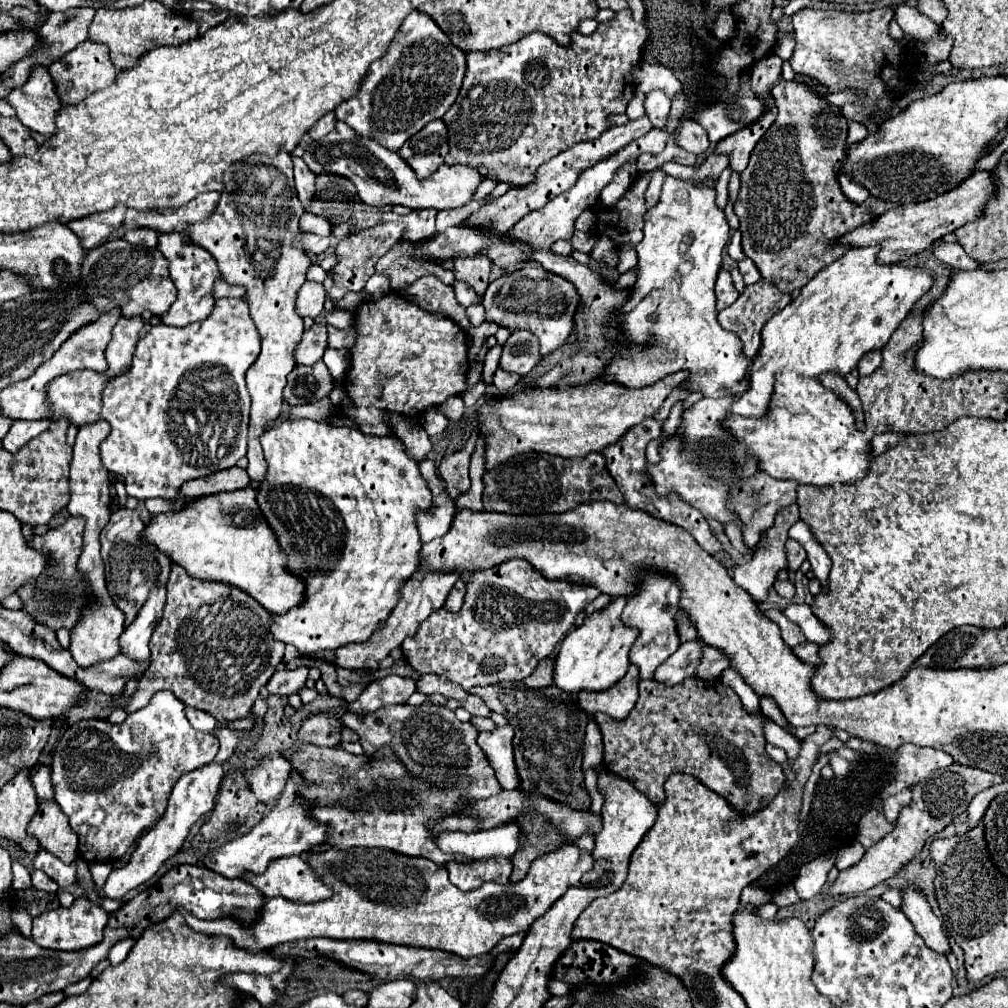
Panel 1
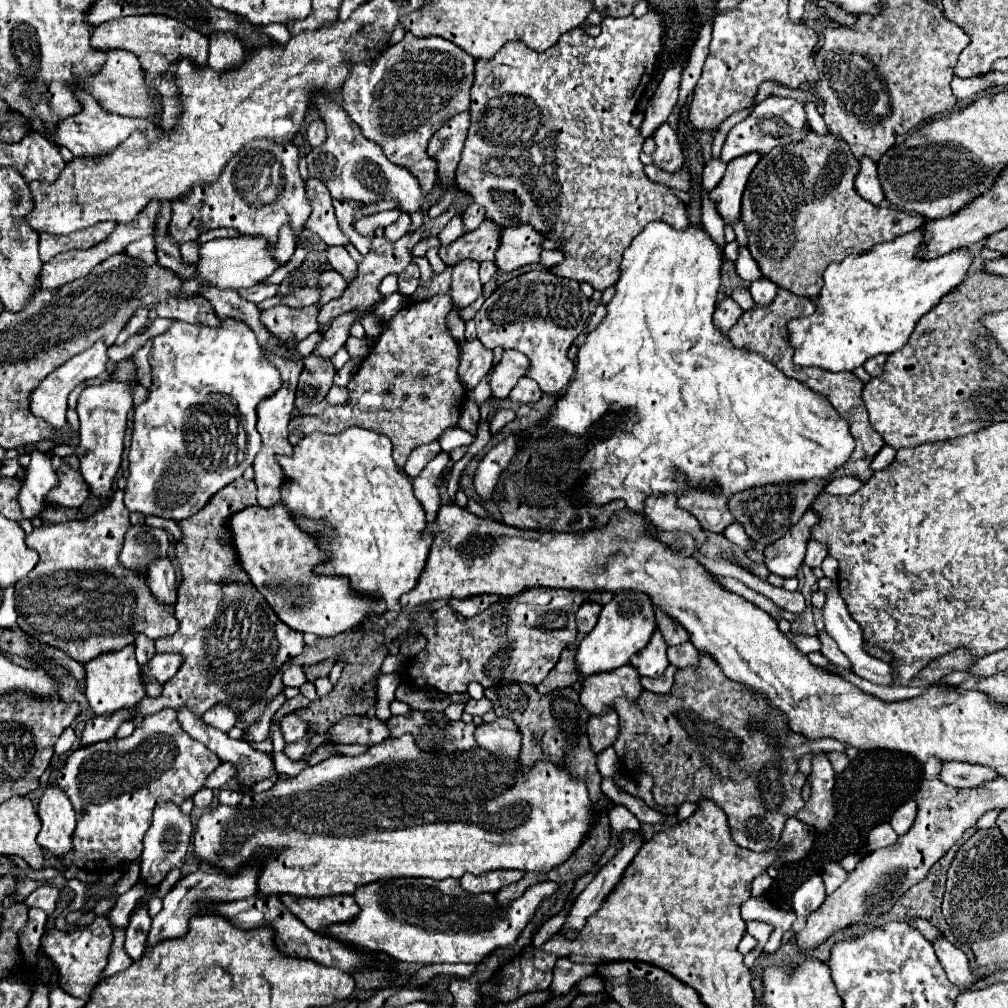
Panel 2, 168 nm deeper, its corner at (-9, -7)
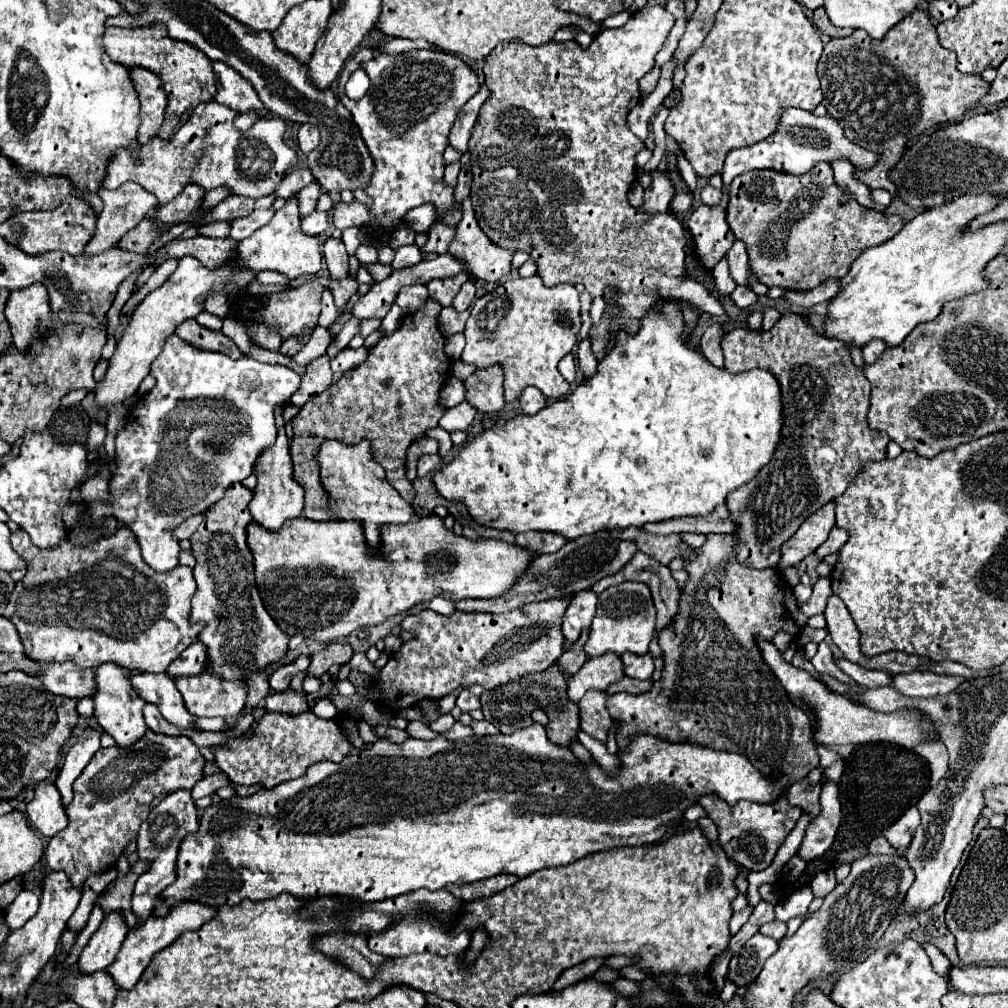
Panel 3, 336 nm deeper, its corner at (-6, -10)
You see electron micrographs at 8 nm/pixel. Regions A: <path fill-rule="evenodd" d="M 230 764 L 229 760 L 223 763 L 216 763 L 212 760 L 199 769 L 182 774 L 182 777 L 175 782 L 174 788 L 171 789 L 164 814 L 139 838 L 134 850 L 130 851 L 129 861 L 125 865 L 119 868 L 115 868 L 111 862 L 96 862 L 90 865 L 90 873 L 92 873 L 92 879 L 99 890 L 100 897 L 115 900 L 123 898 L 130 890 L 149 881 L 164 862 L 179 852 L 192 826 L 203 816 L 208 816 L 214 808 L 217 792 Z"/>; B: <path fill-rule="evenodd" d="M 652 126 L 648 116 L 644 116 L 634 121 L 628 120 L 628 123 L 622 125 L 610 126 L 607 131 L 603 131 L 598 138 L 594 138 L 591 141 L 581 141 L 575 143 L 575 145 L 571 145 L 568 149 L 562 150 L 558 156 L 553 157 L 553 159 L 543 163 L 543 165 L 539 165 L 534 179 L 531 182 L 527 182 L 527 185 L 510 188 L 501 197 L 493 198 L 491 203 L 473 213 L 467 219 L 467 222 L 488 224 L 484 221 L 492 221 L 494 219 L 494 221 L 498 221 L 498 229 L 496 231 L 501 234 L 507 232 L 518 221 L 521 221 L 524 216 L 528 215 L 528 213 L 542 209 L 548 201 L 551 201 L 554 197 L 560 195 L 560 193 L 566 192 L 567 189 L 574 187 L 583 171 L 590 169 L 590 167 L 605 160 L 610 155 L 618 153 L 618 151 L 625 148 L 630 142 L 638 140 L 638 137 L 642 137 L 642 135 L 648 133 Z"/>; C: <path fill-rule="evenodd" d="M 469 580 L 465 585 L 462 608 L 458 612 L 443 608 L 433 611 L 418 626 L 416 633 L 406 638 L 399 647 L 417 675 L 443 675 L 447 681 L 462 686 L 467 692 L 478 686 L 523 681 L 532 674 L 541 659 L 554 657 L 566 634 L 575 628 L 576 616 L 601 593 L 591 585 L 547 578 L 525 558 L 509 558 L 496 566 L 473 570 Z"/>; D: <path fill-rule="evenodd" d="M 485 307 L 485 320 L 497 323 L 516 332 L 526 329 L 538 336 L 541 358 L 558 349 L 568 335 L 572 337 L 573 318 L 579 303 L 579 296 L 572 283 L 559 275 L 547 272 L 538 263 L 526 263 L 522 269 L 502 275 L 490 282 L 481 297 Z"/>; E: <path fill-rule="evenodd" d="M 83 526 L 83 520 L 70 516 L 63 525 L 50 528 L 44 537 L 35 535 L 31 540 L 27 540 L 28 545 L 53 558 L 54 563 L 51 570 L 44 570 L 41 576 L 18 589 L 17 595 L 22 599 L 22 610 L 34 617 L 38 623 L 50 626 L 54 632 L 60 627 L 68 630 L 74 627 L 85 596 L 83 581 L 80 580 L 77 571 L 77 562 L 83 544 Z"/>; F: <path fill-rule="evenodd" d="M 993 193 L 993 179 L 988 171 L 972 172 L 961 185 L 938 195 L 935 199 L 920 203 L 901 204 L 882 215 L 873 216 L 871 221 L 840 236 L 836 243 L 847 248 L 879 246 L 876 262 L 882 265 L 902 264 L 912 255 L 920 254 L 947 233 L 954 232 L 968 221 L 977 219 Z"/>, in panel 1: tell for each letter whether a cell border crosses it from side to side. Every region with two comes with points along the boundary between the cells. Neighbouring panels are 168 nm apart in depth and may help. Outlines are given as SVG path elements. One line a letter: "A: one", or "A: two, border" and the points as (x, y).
A: two, border (114, 867), (109, 872), (100, 889), (104, 896)
B: one
C: one
D: one
E: one
F: one

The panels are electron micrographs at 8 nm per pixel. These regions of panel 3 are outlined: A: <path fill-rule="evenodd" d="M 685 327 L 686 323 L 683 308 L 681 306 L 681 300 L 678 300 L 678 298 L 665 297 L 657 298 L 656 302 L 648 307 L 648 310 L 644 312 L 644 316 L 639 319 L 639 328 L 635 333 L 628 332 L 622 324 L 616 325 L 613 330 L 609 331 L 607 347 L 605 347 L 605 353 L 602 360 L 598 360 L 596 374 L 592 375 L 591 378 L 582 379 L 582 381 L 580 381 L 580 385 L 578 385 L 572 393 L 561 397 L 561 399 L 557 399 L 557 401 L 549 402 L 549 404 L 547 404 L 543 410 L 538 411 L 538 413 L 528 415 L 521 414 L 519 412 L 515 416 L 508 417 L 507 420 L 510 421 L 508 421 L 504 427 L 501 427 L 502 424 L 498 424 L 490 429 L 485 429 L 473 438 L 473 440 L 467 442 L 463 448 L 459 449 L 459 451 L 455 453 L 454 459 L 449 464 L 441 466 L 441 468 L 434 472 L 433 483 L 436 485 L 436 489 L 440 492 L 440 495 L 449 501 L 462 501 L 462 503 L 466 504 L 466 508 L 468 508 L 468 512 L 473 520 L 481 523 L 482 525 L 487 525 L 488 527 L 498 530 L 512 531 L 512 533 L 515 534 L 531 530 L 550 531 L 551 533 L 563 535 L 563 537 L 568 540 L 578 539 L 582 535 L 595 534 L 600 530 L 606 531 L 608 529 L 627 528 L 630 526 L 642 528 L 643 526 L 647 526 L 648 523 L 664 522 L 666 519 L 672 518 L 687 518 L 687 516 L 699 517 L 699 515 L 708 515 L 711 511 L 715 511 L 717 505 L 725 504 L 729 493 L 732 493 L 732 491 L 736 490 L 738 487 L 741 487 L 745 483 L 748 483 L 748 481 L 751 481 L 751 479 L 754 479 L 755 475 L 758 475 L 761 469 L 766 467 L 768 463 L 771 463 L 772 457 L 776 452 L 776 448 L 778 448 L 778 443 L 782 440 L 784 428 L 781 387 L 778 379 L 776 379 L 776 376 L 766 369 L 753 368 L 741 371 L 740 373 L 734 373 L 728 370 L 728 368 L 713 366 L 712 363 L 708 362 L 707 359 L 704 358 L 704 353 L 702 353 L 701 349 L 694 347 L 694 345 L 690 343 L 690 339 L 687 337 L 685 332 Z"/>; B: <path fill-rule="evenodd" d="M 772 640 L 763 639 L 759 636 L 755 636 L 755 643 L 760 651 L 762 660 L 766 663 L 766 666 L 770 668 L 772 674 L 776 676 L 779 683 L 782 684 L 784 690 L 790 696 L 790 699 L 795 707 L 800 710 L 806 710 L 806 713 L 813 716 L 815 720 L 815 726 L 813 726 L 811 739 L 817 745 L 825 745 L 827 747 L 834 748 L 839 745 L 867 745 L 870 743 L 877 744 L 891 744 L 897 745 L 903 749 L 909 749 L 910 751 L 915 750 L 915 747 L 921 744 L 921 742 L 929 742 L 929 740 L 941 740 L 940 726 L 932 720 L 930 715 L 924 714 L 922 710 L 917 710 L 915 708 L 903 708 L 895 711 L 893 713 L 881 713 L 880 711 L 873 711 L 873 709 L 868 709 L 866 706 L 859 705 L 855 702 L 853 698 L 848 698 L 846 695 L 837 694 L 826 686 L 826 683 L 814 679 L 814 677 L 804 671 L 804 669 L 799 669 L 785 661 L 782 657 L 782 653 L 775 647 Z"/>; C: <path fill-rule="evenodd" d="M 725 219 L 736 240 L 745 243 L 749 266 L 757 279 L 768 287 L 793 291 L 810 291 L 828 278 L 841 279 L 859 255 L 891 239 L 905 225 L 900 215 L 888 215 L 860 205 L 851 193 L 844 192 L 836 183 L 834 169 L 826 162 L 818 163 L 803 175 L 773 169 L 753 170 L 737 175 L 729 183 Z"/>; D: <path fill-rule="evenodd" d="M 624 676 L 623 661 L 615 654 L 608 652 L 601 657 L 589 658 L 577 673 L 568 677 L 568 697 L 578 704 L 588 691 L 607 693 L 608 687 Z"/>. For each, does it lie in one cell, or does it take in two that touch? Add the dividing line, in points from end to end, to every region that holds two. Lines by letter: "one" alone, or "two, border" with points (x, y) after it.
A: one
B: one
C: one
D: one

